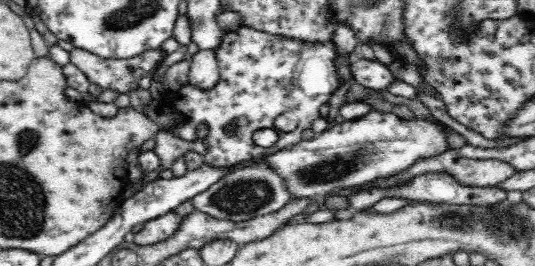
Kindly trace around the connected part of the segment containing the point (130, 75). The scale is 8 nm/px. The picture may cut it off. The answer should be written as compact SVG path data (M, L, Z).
M75 47L69 51L70 63L87 76L89 83L120 94L140 88L138 83L141 77L145 73L152 73L163 57L166 56L161 48L143 52L131 59L107 59Z

